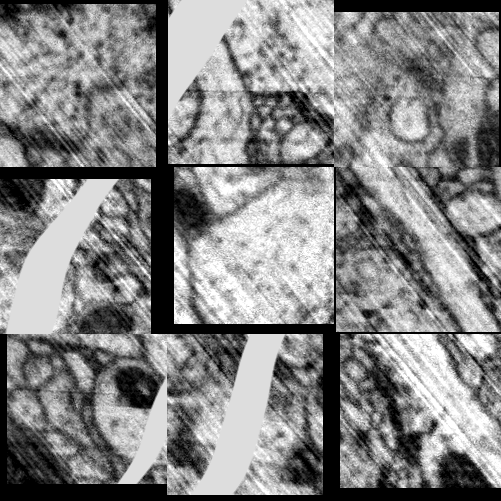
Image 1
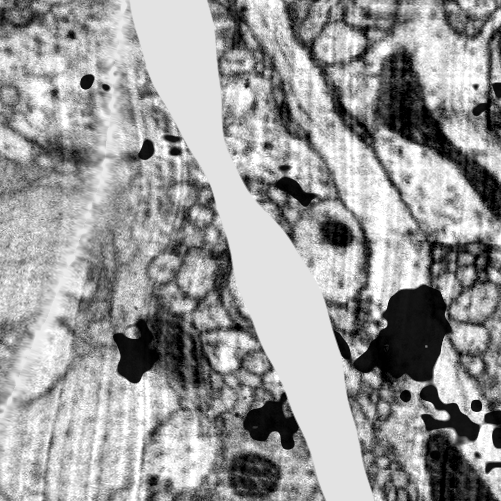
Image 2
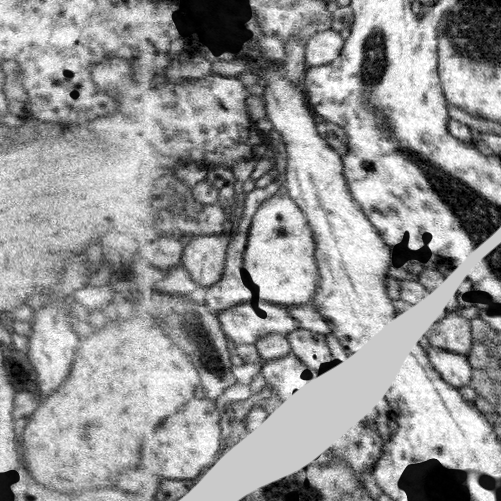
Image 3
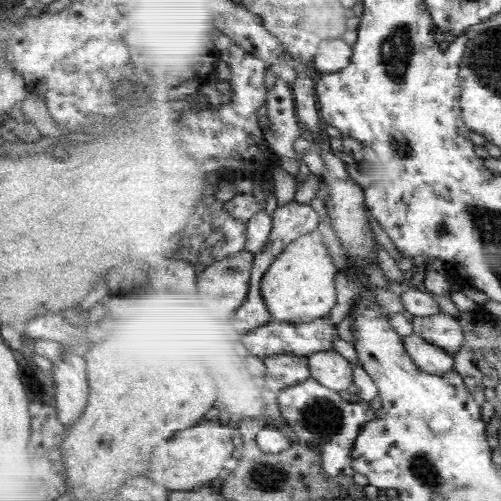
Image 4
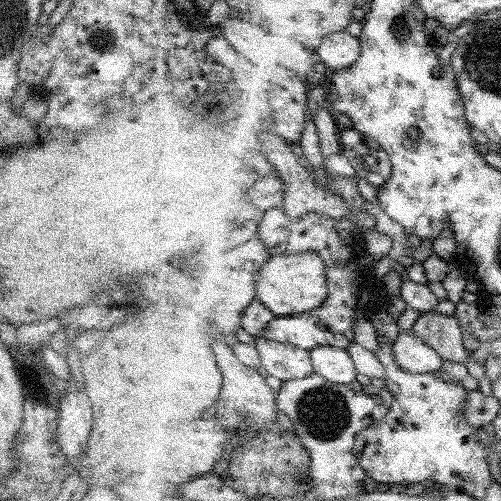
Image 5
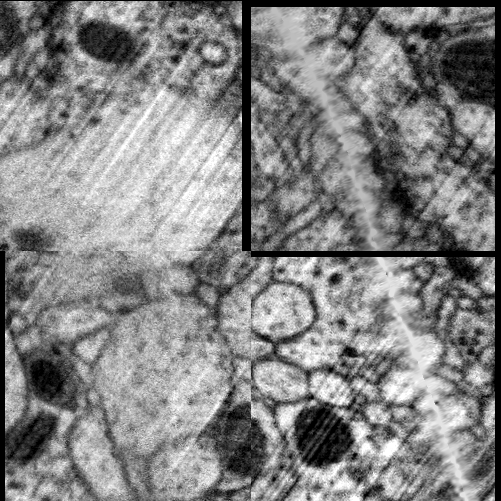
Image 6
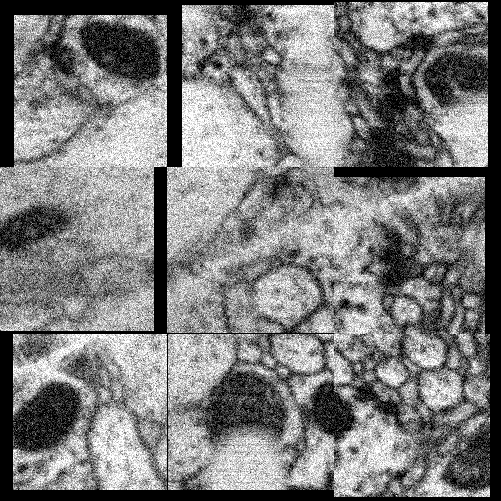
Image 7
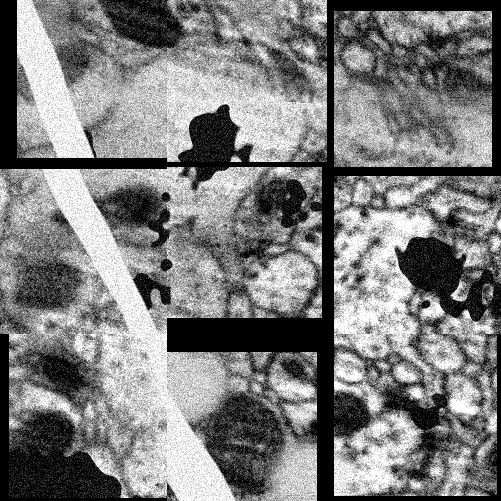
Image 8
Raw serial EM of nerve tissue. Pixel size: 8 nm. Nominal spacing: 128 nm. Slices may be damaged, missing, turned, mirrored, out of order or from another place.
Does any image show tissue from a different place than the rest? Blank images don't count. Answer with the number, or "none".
none

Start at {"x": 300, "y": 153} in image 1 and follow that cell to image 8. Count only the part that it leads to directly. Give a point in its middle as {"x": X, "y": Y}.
{"x": 441, "y": 350}

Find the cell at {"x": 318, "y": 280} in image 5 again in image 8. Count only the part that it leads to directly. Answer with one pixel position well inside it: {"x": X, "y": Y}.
{"x": 286, "y": 283}

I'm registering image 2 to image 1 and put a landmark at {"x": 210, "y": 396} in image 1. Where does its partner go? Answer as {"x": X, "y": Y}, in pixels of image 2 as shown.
{"x": 422, "y": 62}

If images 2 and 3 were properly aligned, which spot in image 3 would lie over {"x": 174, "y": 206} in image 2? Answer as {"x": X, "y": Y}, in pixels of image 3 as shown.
{"x": 166, "y": 191}

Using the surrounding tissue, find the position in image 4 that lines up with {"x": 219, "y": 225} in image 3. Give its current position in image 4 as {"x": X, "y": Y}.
{"x": 239, "y": 246}

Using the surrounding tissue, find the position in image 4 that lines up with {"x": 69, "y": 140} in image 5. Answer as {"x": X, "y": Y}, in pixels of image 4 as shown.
{"x": 71, "y": 132}

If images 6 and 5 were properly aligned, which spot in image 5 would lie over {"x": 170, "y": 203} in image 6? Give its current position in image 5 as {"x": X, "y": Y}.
{"x": 174, "y": 202}

